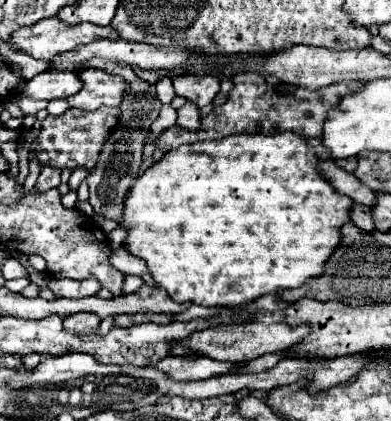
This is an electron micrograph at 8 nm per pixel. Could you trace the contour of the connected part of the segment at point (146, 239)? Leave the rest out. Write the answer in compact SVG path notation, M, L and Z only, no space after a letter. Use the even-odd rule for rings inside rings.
M281 131L271 135L229 135L225 139L217 141L199 141L193 145L179 145L177 149L167 151L159 161L155 161L149 169L145 169L135 185L129 189L125 203L123 203L123 215L119 219L119 225L127 231L127 239L123 247L133 253L135 257L141 257L147 261L147 267L159 287L163 287L169 297L177 303L197 303L203 307L237 307L247 301L253 301L257 297L263 297L267 293L273 293L277 289L293 289L301 287L309 277L315 277L321 273L325 261L329 259L329 253L337 247L341 241L341 225L349 221L349 207L353 205L353 199L347 195L337 193L319 173L317 173L317 159L315 155L307 157L307 143L303 137Z

